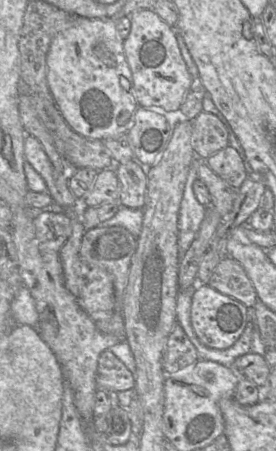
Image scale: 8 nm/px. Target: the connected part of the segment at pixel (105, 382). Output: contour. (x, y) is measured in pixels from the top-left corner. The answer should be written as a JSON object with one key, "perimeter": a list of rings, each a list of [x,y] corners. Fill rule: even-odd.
{"perimeter":[[[108,349],[97,361],[95,373],[97,389],[104,391],[124,391],[134,388],[134,374]]]}

